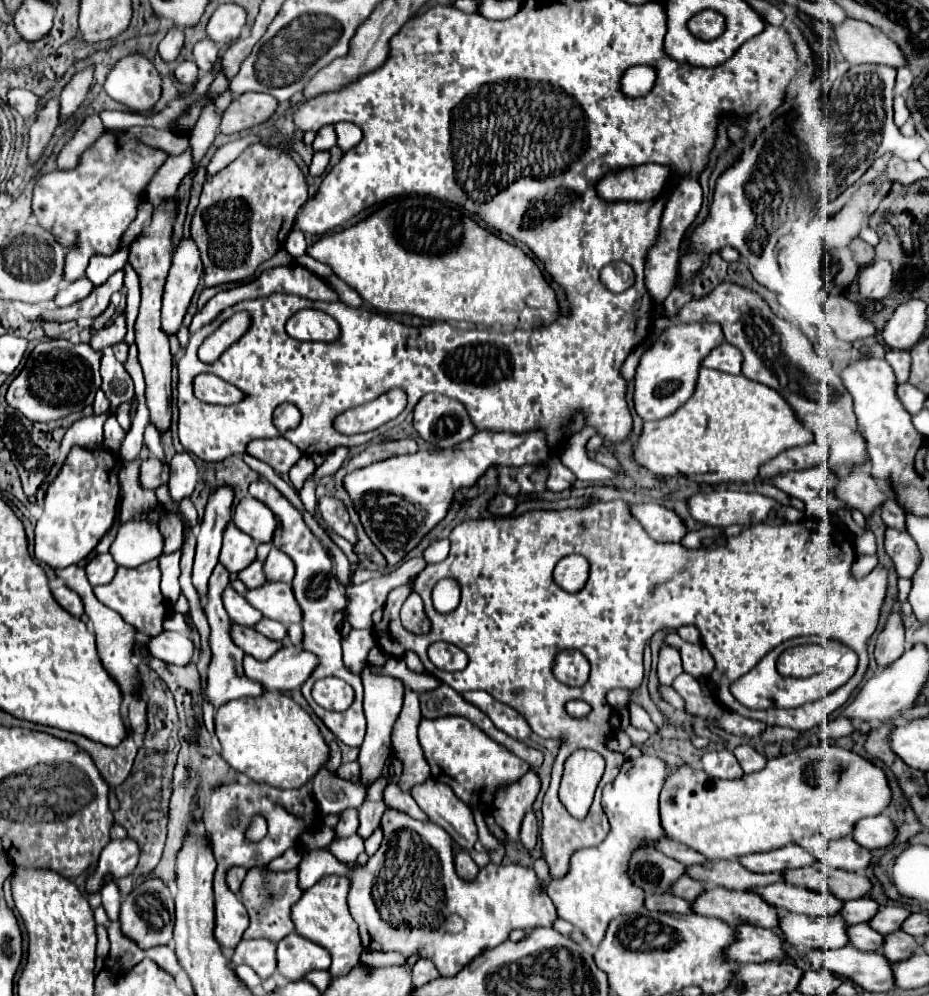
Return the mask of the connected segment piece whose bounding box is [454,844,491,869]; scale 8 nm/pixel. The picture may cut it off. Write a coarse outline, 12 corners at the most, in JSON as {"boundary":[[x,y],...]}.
{"boundary":[[458,848],[454,852],[468,852],[480,869],[491,861],[486,852]]}

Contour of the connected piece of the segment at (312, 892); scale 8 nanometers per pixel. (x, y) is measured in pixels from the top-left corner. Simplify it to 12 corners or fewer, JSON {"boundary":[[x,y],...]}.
{"boundary":[[324,876],[292,908],[296,932],[344,976],[362,956],[346,876]]}

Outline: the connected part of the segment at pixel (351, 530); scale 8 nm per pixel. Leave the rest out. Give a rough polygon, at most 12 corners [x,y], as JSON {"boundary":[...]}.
{"boundary":[[318,500],[322,520],[352,546],[358,542],[346,504]]}

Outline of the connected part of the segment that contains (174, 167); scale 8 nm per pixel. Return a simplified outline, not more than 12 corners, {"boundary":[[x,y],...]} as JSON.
{"boundary":[[190,150],[158,170],[146,200],[154,206],[174,198],[192,168]]}

